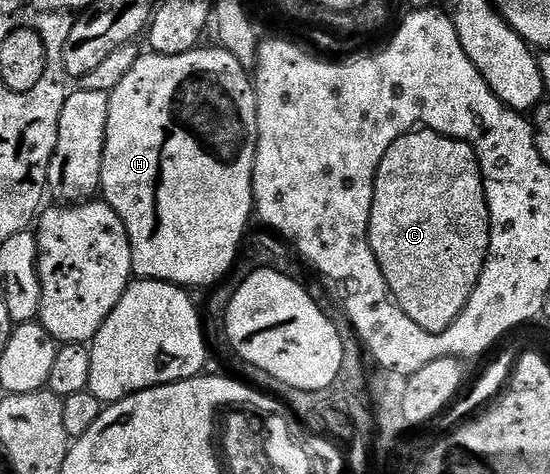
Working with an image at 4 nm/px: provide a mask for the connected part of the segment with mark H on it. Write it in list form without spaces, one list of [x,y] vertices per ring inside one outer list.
[[[199,45],[188,53],[180,53],[179,55],[155,55],[153,53],[139,54],[136,65],[132,65],[131,71],[124,76],[124,81],[120,81],[120,85],[116,85],[114,91],[109,92],[110,104],[108,105],[108,129],[106,130],[106,140],[104,141],[104,161],[102,162],[102,185],[100,195],[104,202],[110,206],[113,211],[120,217],[120,221],[124,221],[124,229],[128,233],[128,241],[132,249],[132,265],[134,266],[134,275],[139,279],[159,279],[165,283],[174,283],[183,289],[191,289],[190,287],[206,287],[209,283],[214,283],[226,270],[235,266],[236,260],[240,255],[240,248],[247,238],[248,230],[246,226],[250,223],[250,215],[255,214],[254,209],[254,162],[256,161],[256,149],[258,148],[258,102],[256,101],[256,93],[254,92],[254,81],[251,72],[244,65],[240,65],[240,61],[236,61],[236,57],[232,57],[232,53],[228,53],[226,48],[221,45],[213,45],[214,47],[206,47],[207,45]]]

